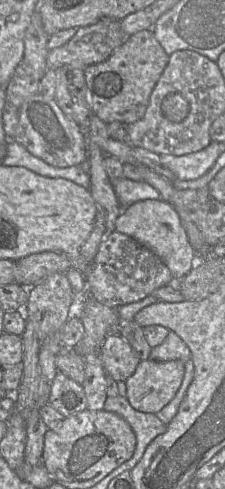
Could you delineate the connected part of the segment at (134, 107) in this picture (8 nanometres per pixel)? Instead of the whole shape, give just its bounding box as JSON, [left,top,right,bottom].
[84,30,169,125]

